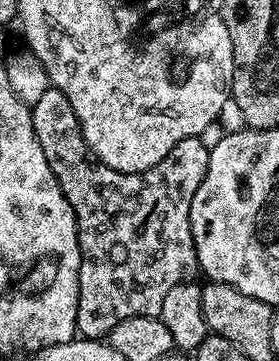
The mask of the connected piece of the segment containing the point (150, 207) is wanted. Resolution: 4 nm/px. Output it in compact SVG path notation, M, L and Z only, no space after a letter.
M52 87L44 91L30 114L36 139L40 139L40 147L44 150L44 159L48 159L48 167L52 167L52 175L56 175L78 224L78 333L86 339L102 339L124 319L158 317L164 307L164 295L168 295L172 287L189 282L193 278L190 276L199 272L190 208L208 171L210 149L204 147L201 136L180 139L180 143L150 169L142 173L121 173L92 156L76 119L76 111L72 111L72 103L68 103L58 89Z

